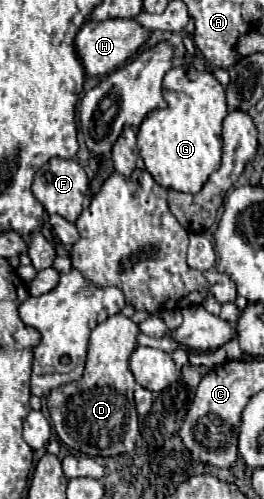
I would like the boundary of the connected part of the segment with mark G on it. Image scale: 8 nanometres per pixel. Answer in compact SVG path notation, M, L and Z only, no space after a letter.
M186 58L164 76L162 88L168 108L148 112L138 126L140 158L160 186L196 194L222 160L222 122L228 114L225 87L210 72L196 70Z

